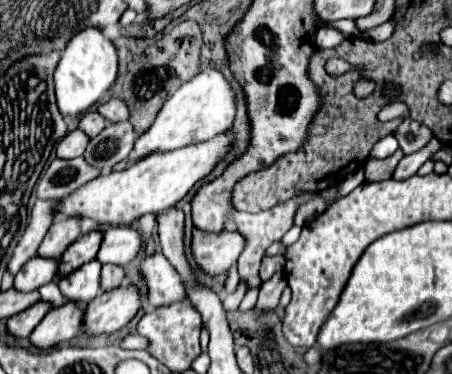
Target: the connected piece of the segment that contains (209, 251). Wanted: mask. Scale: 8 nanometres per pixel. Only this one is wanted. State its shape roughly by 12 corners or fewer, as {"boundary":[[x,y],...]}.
{"boundary":[[194,228],[192,254],[210,276],[236,264],[246,248],[240,232]]}

